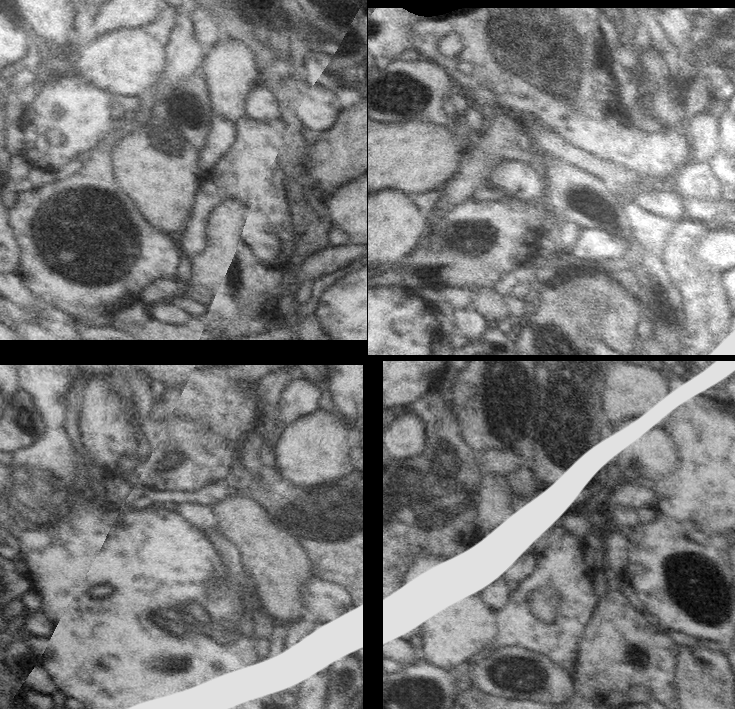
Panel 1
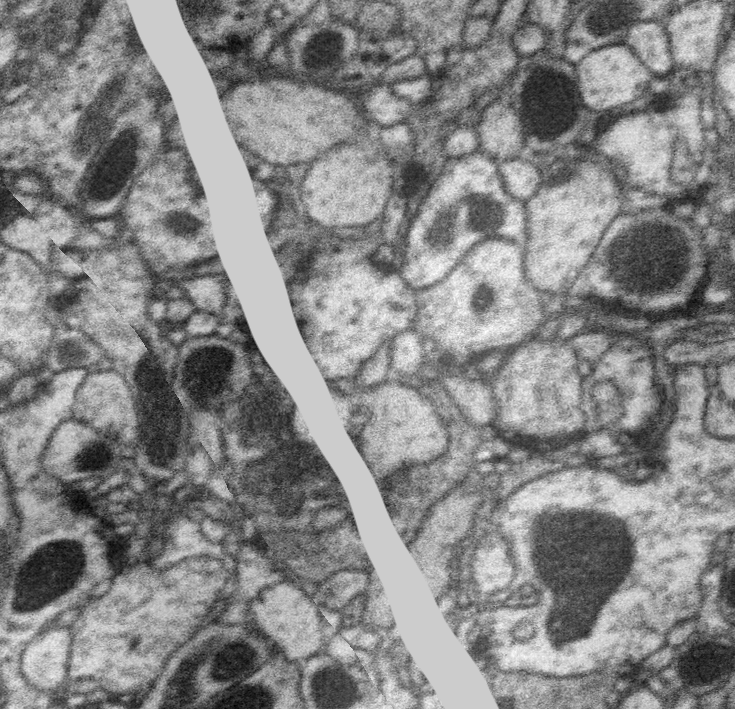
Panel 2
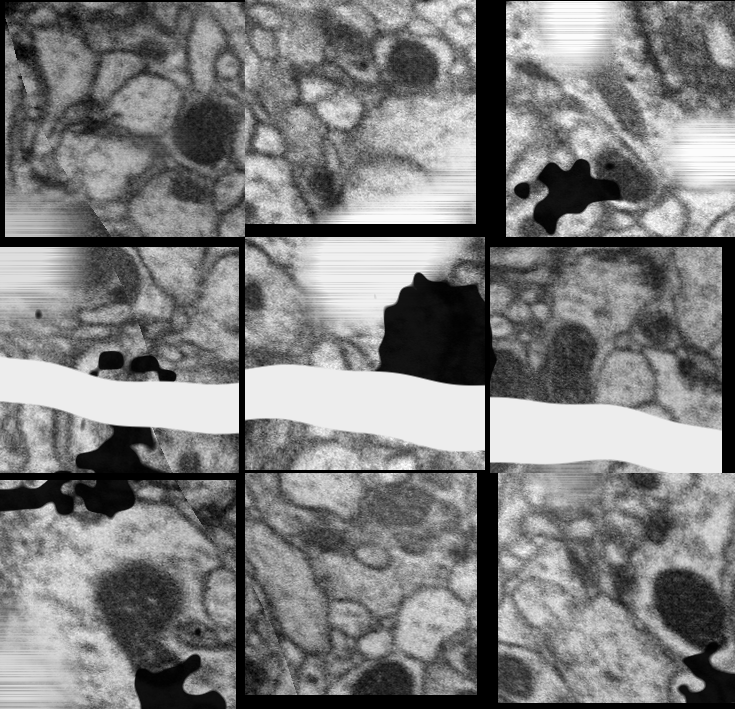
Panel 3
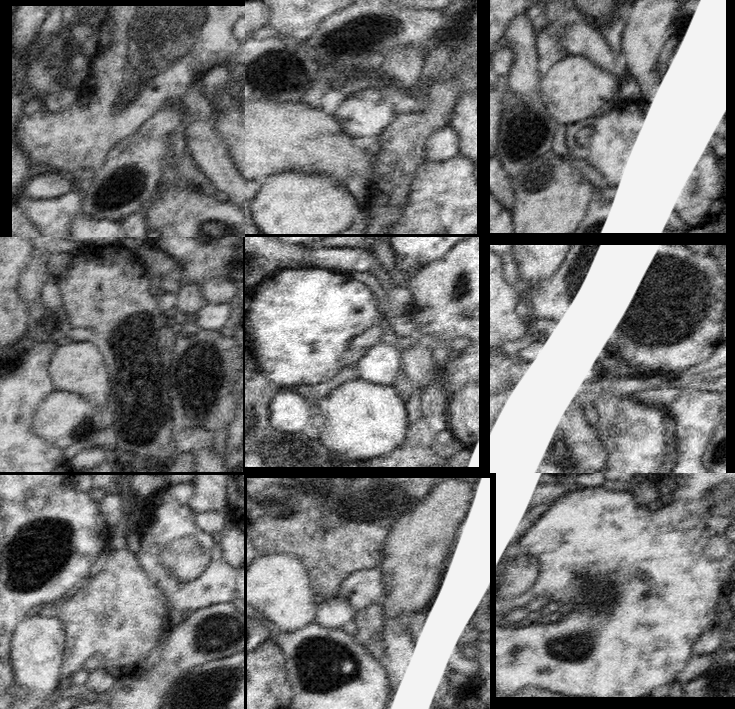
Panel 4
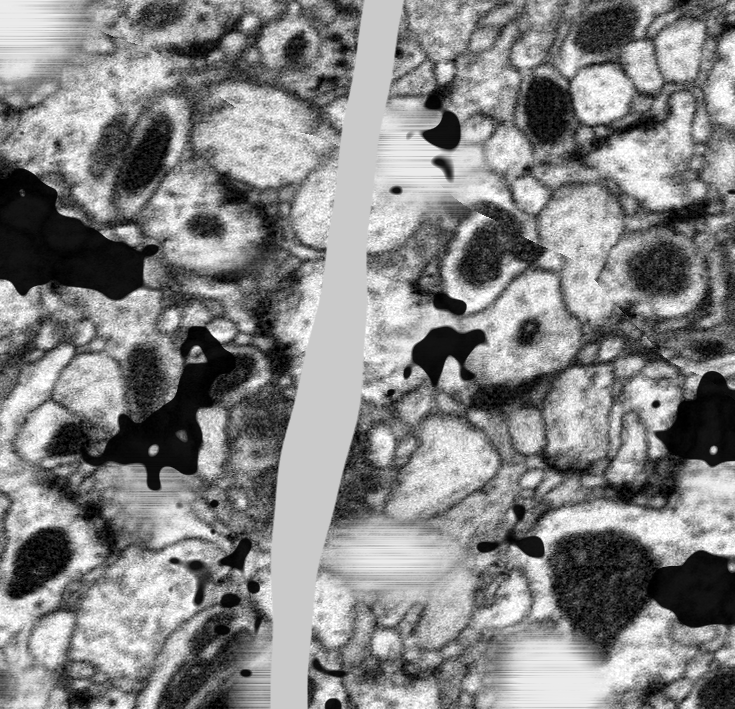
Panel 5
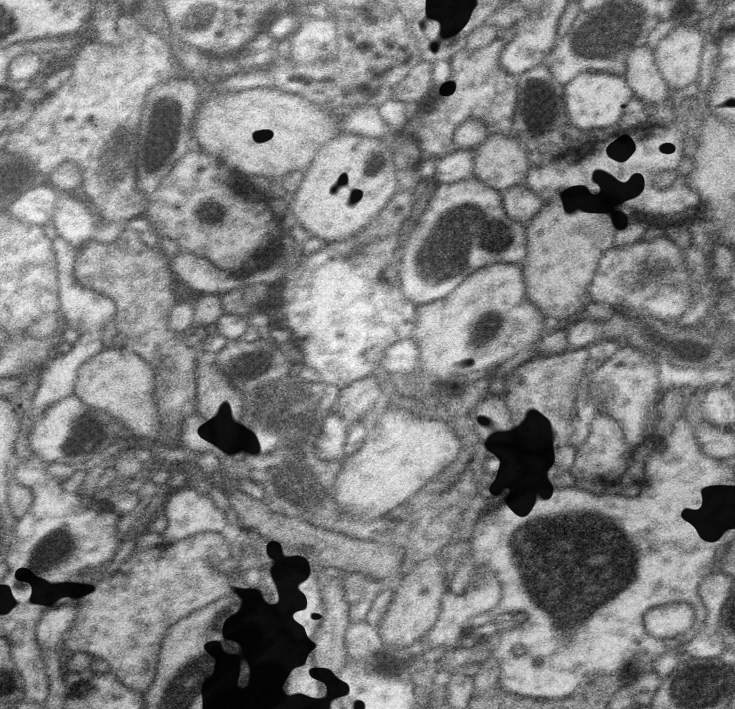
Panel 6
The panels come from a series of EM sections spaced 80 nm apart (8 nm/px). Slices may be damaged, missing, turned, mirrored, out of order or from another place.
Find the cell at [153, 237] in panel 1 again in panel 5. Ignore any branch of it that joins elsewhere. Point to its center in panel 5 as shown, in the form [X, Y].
[657, 274]

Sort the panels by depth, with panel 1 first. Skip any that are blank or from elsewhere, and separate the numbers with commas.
1, 4, 3, 2, 5, 6

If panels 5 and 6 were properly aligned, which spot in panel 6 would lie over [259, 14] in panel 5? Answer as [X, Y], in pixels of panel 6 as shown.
[286, 23]

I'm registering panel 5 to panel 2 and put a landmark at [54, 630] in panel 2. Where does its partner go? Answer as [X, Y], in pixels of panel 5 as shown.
[54, 616]

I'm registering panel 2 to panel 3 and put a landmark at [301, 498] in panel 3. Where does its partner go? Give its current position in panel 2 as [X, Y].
[421, 451]

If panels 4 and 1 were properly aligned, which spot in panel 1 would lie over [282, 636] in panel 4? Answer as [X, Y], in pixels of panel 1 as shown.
[454, 676]

